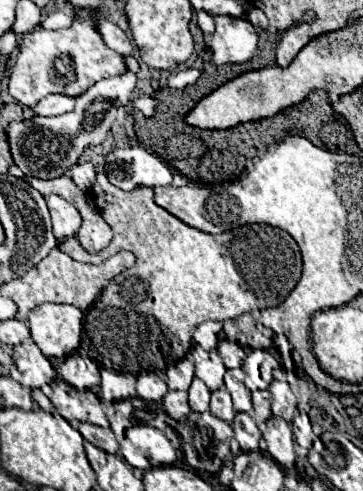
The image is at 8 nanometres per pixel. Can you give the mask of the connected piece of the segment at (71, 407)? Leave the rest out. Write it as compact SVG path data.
M55 380L50 386L53 388L50 399L56 412L65 420L91 422L101 428L109 428L109 422L101 410L101 402L91 390L79 392L63 380Z

